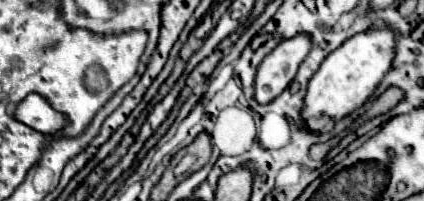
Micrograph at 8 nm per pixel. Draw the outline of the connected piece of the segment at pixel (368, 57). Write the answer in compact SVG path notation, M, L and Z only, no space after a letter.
M373 28L369 32L355 34L353 38L343 42L323 60L323 64L307 86L307 94L301 108L303 126L315 134L331 132L339 120L361 108L371 98L385 72L391 68L393 54L395 34L387 28Z

